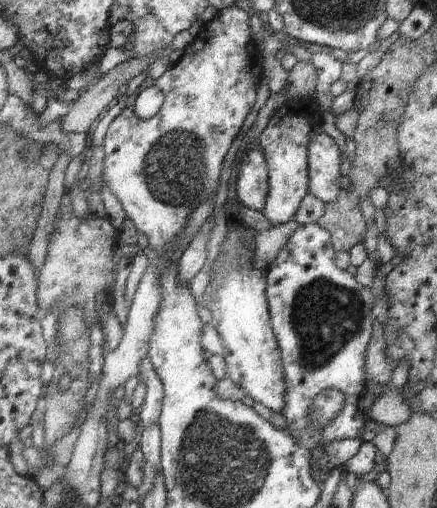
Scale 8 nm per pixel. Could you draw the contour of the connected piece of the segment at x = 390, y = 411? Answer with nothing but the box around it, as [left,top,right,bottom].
[367,387,413,426]

